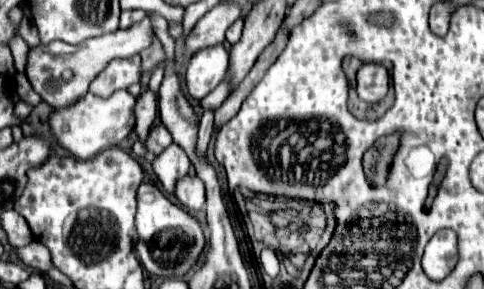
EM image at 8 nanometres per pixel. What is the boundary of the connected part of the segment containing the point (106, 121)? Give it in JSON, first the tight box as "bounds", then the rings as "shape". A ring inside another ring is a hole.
{"bounds":[50,91,136,159],"shape":[[[116,91],[112,97],[96,97],[88,93],[80,105],[72,105],[72,109],[58,109],[50,115],[50,127],[54,137],[60,141],[64,149],[68,149],[78,159],[90,159],[102,153],[108,147],[124,141],[134,129],[134,103],[136,99],[128,91]]]}

